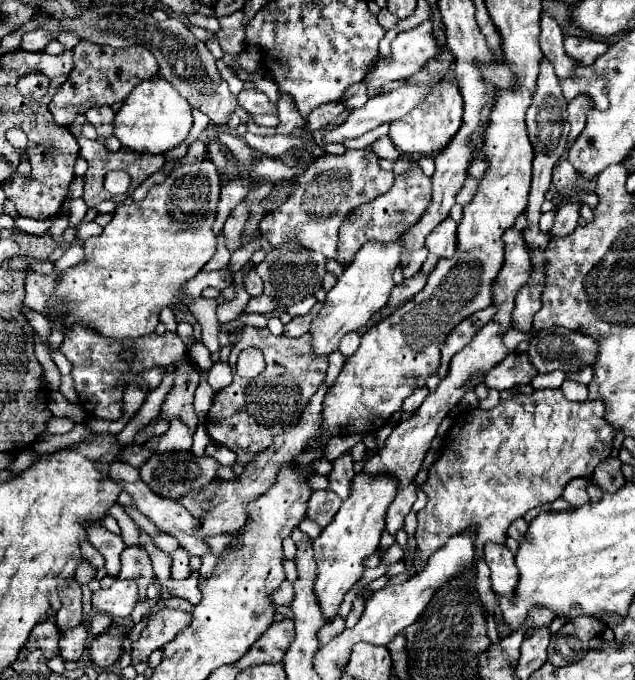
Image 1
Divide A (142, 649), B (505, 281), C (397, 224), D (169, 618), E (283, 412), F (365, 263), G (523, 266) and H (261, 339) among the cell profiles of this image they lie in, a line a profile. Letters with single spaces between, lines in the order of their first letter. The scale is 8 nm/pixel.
A D
B G
C
E H
F

